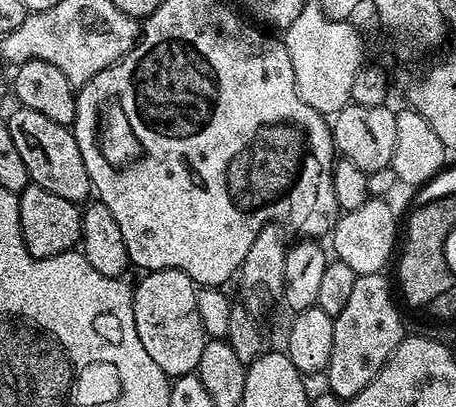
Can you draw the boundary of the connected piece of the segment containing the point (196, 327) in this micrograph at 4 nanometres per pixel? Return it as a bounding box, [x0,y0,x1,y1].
[132,269,206,377]

